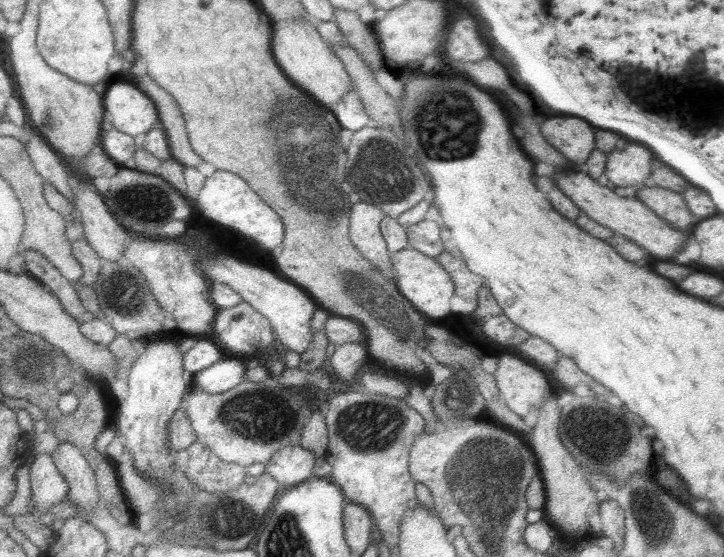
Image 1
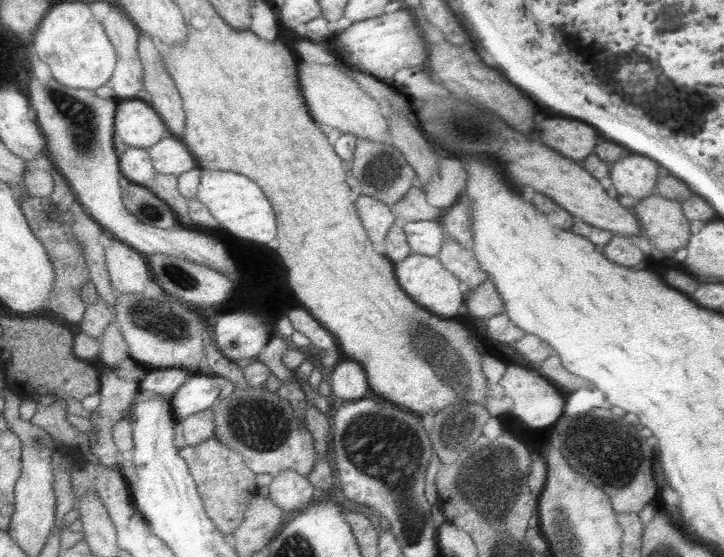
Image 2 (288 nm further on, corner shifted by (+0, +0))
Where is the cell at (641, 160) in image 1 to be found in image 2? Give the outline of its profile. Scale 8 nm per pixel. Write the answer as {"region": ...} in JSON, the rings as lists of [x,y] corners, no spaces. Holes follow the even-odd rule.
{"region":[[[631,154],[615,164],[609,164],[609,178],[613,182],[613,188],[617,196],[631,196],[637,200],[643,200],[653,194],[657,178],[657,166],[655,160],[647,156]]]}

